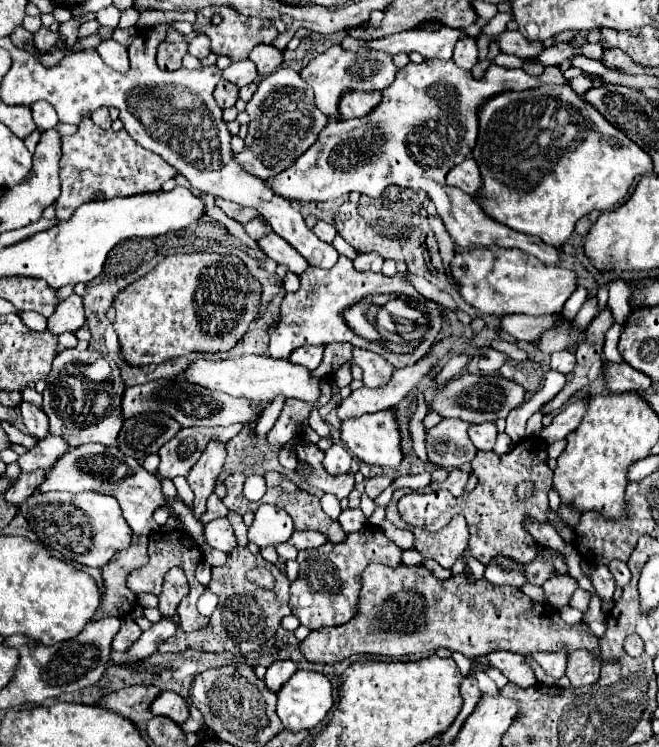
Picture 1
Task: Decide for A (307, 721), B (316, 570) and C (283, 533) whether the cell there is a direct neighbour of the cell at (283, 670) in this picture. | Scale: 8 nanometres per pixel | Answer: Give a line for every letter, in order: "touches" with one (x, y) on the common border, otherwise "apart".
A: touches (286, 680)
B: apart
C: apart

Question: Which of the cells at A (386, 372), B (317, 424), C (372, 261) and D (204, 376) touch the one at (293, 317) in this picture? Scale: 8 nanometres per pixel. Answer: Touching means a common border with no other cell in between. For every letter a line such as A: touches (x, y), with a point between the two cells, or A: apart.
A: touches (386, 360)
B: apart
C: touches (363, 271)
D: touches (277, 359)

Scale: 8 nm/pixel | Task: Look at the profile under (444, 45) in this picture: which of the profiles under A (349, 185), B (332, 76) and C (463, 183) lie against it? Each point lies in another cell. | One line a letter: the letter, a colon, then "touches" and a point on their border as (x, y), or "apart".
A: touches (439, 58)
B: touches (367, 47)
C: apart

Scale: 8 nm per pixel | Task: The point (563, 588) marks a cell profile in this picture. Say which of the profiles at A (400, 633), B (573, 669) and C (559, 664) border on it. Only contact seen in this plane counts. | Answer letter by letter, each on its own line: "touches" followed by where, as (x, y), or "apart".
A: touches (552, 605)
B: apart
C: apart

